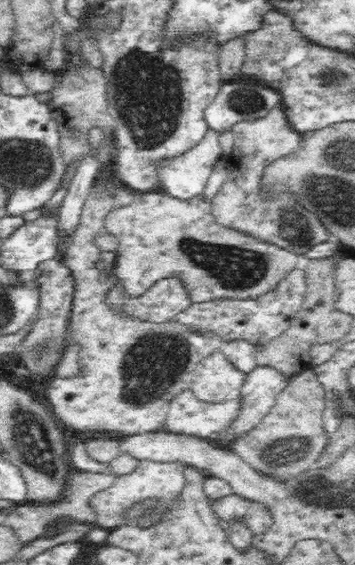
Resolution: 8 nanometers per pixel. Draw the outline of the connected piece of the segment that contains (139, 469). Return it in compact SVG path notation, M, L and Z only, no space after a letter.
M141 460L133 472L114 477L112 485L90 498L88 505L95 516L91 527L102 528L109 533L128 525L138 529L158 528L172 517L190 484L187 467L182 463Z

